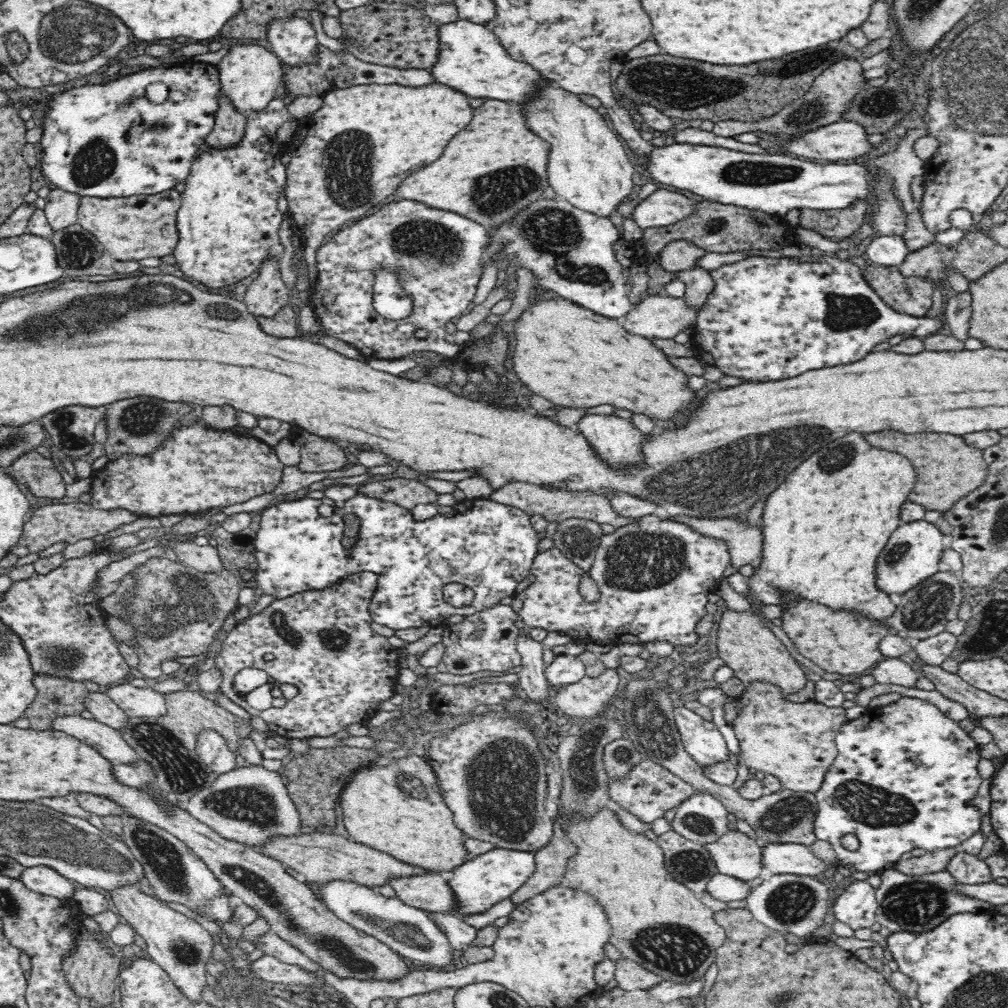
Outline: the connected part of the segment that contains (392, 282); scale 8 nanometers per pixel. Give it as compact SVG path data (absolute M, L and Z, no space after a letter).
M381 271L374 282L373 303L378 313L394 320L404 318L412 308L409 296L396 281L396 275L386 271Z

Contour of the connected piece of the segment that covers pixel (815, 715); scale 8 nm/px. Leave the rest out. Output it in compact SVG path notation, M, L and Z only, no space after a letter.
M765 680L744 684L744 692L734 697L740 710L731 726L740 748L736 754L737 779L731 786L738 788L743 785L746 779L752 777L750 770L757 770L778 778L784 789L818 791L824 775L838 755L836 733L849 722L845 710L823 706L817 701L792 702L788 700L789 694Z

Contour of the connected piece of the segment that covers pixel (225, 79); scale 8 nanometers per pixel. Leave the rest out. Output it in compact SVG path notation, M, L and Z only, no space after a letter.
M235 43L227 47L227 52L215 66L222 92L226 93L236 109L246 113L267 107L276 96L276 88L283 84L284 67L282 60L268 48L255 43Z

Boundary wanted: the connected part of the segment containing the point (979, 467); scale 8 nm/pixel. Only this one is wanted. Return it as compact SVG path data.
M892 430L864 434L862 436L872 448L896 452L912 464L916 481L908 492L907 500L921 504L925 510L939 510L945 513L958 499L984 483L988 469L982 458L982 451L966 446L962 438L952 434L898 434Z

